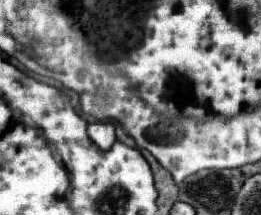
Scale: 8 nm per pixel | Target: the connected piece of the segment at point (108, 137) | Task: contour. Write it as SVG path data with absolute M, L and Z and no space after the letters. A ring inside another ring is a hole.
M103 121L91 123L91 125L87 127L87 133L89 133L91 141L93 141L101 151L111 149L111 145L115 143L115 127L113 127L113 123L103 123Z

